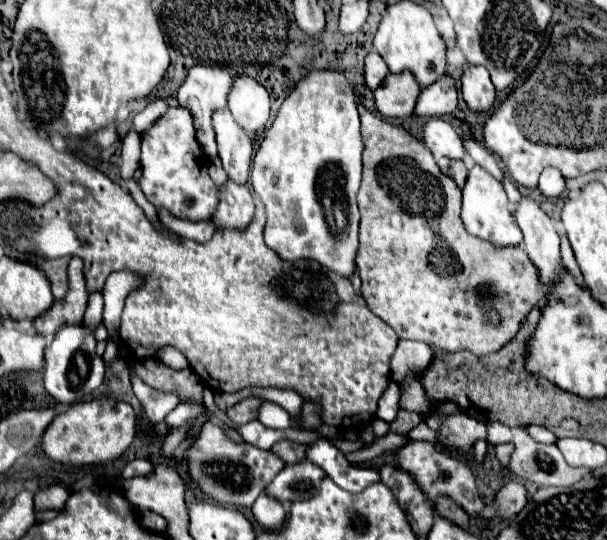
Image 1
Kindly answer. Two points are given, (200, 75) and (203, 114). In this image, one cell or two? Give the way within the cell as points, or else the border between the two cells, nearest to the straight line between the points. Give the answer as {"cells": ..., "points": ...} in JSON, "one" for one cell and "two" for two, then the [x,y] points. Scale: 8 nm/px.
{"cells":"one","points":[[205,96]]}

